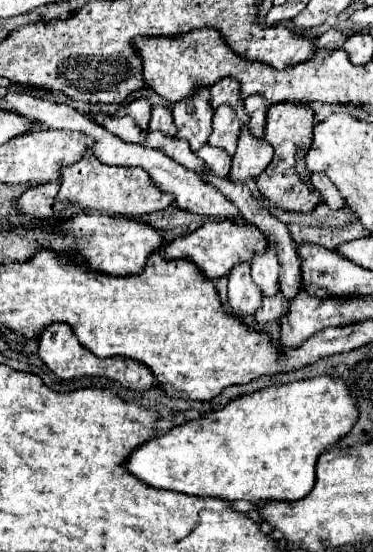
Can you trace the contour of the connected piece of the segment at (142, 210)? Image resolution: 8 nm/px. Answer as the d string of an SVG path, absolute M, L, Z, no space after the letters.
M84 157L74 165L62 167L58 201L66 201L84 211L100 211L106 215L148 215L172 205L172 195L154 187L150 177L140 167L110 167L96 157Z

